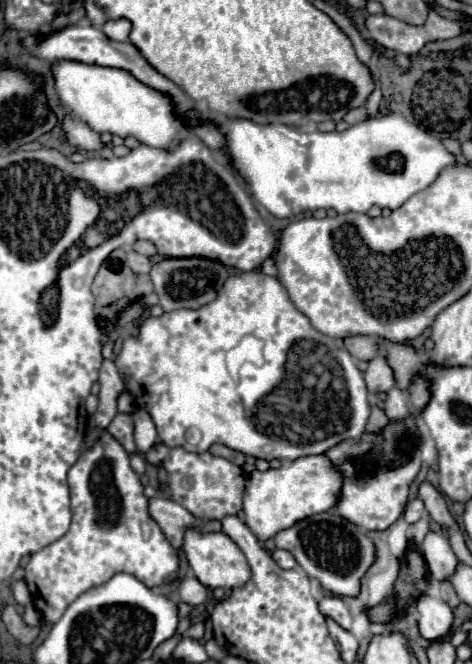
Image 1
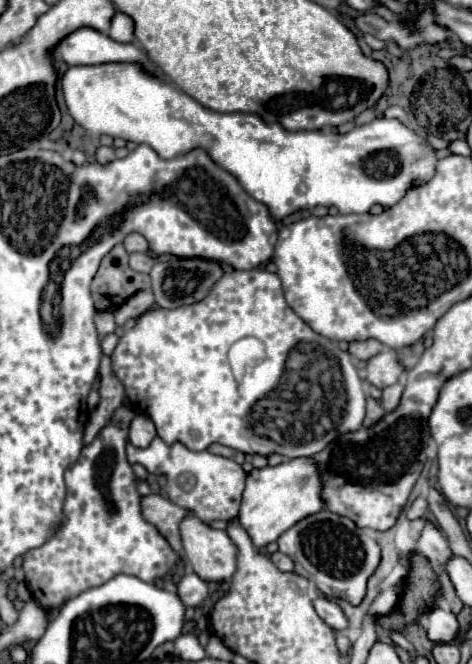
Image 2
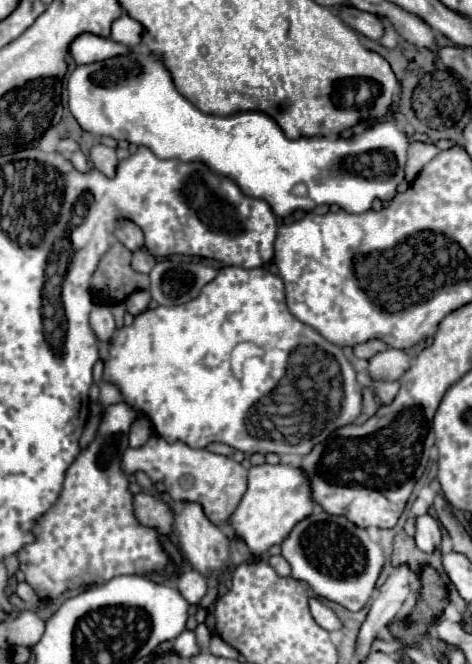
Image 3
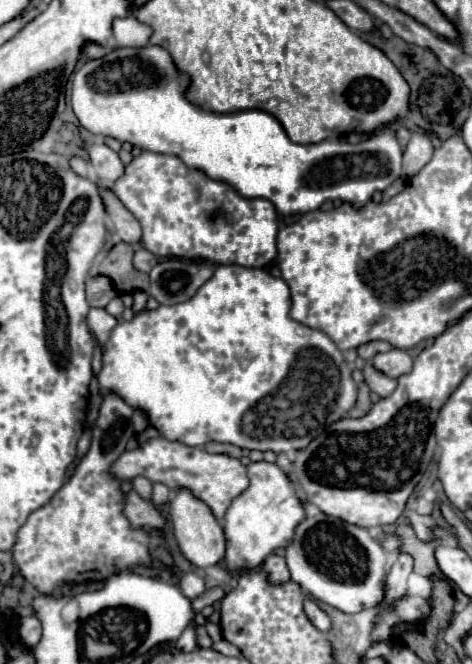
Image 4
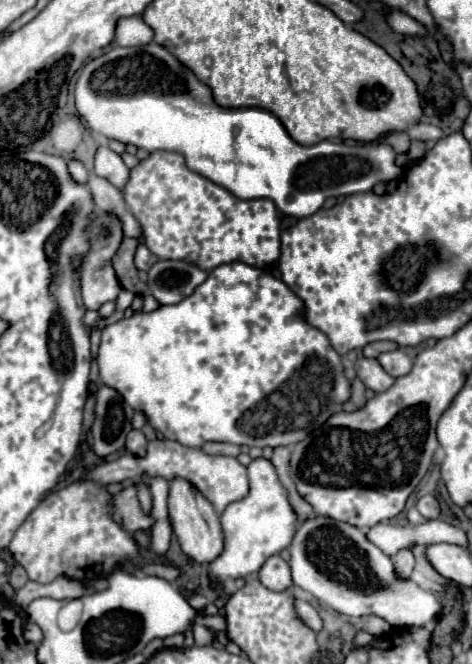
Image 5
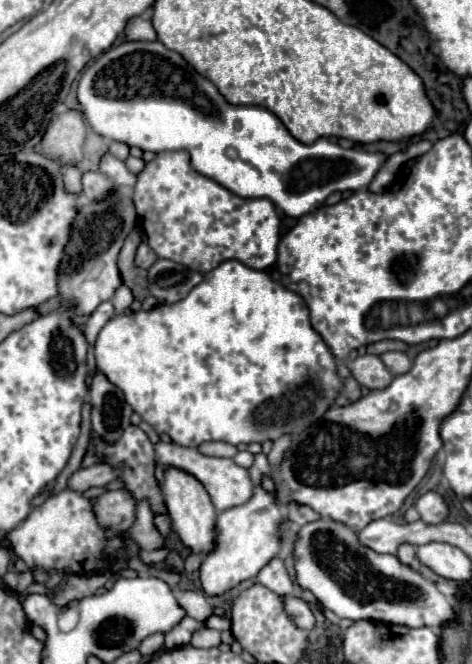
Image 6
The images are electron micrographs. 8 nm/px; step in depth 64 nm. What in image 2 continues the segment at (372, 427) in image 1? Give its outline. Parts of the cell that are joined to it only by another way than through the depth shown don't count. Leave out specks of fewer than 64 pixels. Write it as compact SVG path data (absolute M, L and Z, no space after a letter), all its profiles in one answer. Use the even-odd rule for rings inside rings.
M368 398L368 406L366 406L366 418L364 418L364 426L366 428L370 428L370 426L374 426L376 422L380 422L382 418L384 418L384 408L380 408L380 404L376 402L376 400L372 400L372 398Z

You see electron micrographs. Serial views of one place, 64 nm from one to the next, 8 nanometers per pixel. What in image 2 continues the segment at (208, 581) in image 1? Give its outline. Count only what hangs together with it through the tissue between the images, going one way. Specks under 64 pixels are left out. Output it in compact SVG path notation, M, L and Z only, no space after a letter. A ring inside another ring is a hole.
M186 516L180 524L180 534L182 534L182 546L184 546L184 556L190 560L194 572L204 580L204 582L230 582L236 568L238 568L238 548L236 544L228 538L224 530L212 530L196 516Z

